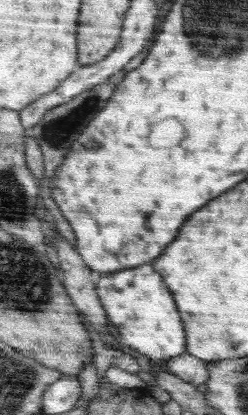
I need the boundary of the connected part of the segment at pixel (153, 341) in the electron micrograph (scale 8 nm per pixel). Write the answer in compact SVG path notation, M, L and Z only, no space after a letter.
M150 267L114 271L96 277L97 294L108 319L116 330L123 345L148 357L150 364L164 368L172 358L186 354L189 350L184 323L180 323L176 305L162 277Z

